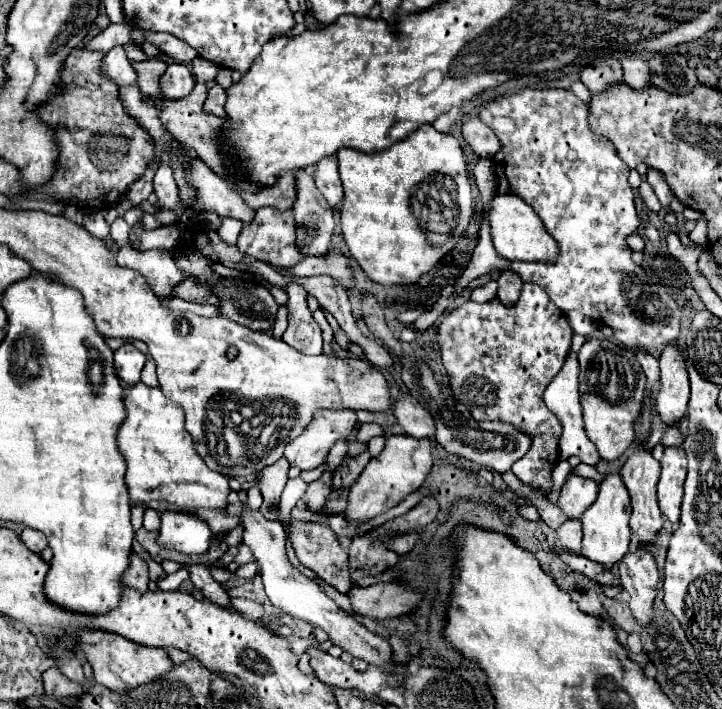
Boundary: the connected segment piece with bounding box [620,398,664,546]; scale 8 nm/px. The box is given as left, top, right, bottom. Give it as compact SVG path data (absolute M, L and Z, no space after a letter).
M648 398L648 408L640 414L638 424L636 424L636 436L638 436L638 448L634 450L634 454L628 458L628 462L624 464L624 468L620 470L622 482L630 494L630 502L632 502L632 516L630 516L630 530L632 534L636 534L638 542L642 546L650 546L656 542L658 532L662 530L664 524L664 516L658 508L658 500L656 500L656 480L660 476L660 462L654 460L654 456L644 450L644 440L650 434L650 398Z

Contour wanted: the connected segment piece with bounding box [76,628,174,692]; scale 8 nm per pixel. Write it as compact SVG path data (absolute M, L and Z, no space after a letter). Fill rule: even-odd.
M84 628L78 632L76 642L78 642L80 650L84 652L88 664L92 666L96 682L114 692L132 690L132 688L136 688L136 684L148 684L148 680L156 680L156 676L162 676L164 672L168 672L168 668L174 668L166 650L132 644L132 640L124 640L122 636L116 636L116 634L110 634L104 630Z

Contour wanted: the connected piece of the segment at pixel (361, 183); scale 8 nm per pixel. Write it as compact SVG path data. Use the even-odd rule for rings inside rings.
M426 124L382 152L364 154L344 148L338 152L338 164L344 186L344 202L340 210L342 232L350 254L358 260L360 268L370 280L384 286L416 284L450 250L454 250L456 240L466 230L468 220L474 212L470 176L466 170L462 148L454 136L442 134ZM436 174L450 176L456 182L456 190L460 196L460 224L456 228L456 234L452 234L450 242L446 242L442 248L428 244L426 234L420 230L410 208L410 196L414 188L422 182L432 182Z

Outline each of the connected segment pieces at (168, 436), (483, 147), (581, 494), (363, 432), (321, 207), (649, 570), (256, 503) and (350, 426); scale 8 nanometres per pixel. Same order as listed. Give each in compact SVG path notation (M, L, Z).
M146 384L130 386L124 396L126 420L120 426L118 448L124 452L128 464L126 484L130 504L148 508L152 500L166 500L174 510L210 508L224 512L230 492L228 478L210 470L192 448L192 438L184 432L182 408L174 400L168 400L160 388L148 388Z
M480 118L468 120L462 126L462 136L480 158L494 158L500 152L500 140L488 126L484 126Z
M570 474L570 478L562 486L558 506L570 518L580 518L584 514L584 510L592 506L596 496L598 496L598 484L594 480Z
M362 424L362 426L358 428L358 432L356 432L356 440L366 444L370 438L382 436L382 434L384 434L384 432L382 432L382 428L380 428L378 424Z
M297 172L296 183L298 200L294 208L294 226L298 230L310 230L298 232L296 244L304 256L324 256L336 228L334 208L326 202L308 172Z
M638 548L636 552L624 556L618 564L618 578L630 600L628 606L640 626L652 624L652 602L658 594L658 568L648 552L648 548Z
M254 483L253 487L247 491L247 505L251 510L259 510L263 503L263 498L258 488L258 483Z
M316 410L304 432L286 444L284 456L300 470L312 470L326 460L336 440L346 440L356 426L352 410Z

